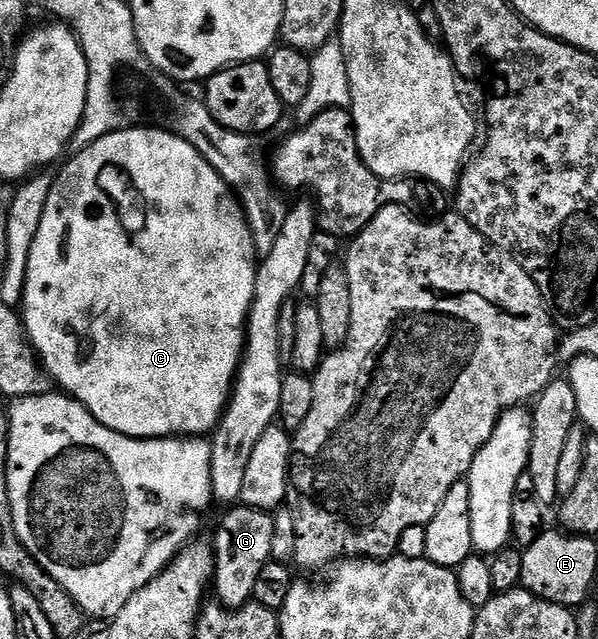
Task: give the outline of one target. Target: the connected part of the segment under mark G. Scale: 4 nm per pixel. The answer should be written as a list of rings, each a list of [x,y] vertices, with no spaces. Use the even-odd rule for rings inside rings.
[[[236,507],[217,525],[217,534],[211,537],[213,546],[213,558],[217,561],[213,568],[212,588],[217,589],[216,600],[224,605],[226,609],[238,609],[243,607],[247,602],[254,600],[253,592],[255,583],[258,582],[259,573],[263,567],[271,560],[271,541],[275,536],[275,523],[273,513],[264,513],[262,509],[246,509]]]

